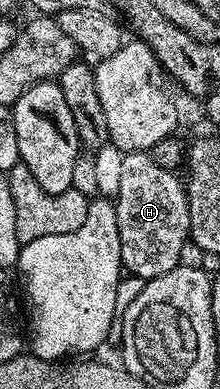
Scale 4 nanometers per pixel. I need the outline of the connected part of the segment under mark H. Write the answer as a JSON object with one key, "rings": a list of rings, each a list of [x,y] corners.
{"rings":[[[131,152],[124,154],[120,186],[114,200],[119,230],[119,245],[123,267],[134,277],[143,280],[158,278],[173,270],[182,262],[185,245],[189,243],[190,207],[188,192],[184,182],[179,181],[176,172],[161,167],[150,152]]]}

